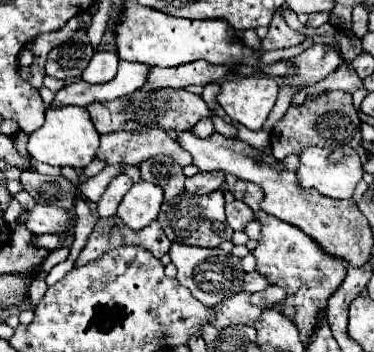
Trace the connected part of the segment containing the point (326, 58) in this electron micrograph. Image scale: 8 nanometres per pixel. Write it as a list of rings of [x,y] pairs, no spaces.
[[[312,45],[304,53],[296,55],[292,61],[298,65],[298,75],[286,77],[284,85],[308,87],[308,85],[314,85],[316,81],[328,77],[336,67],[340,67],[344,63],[344,57],[338,47]]]

